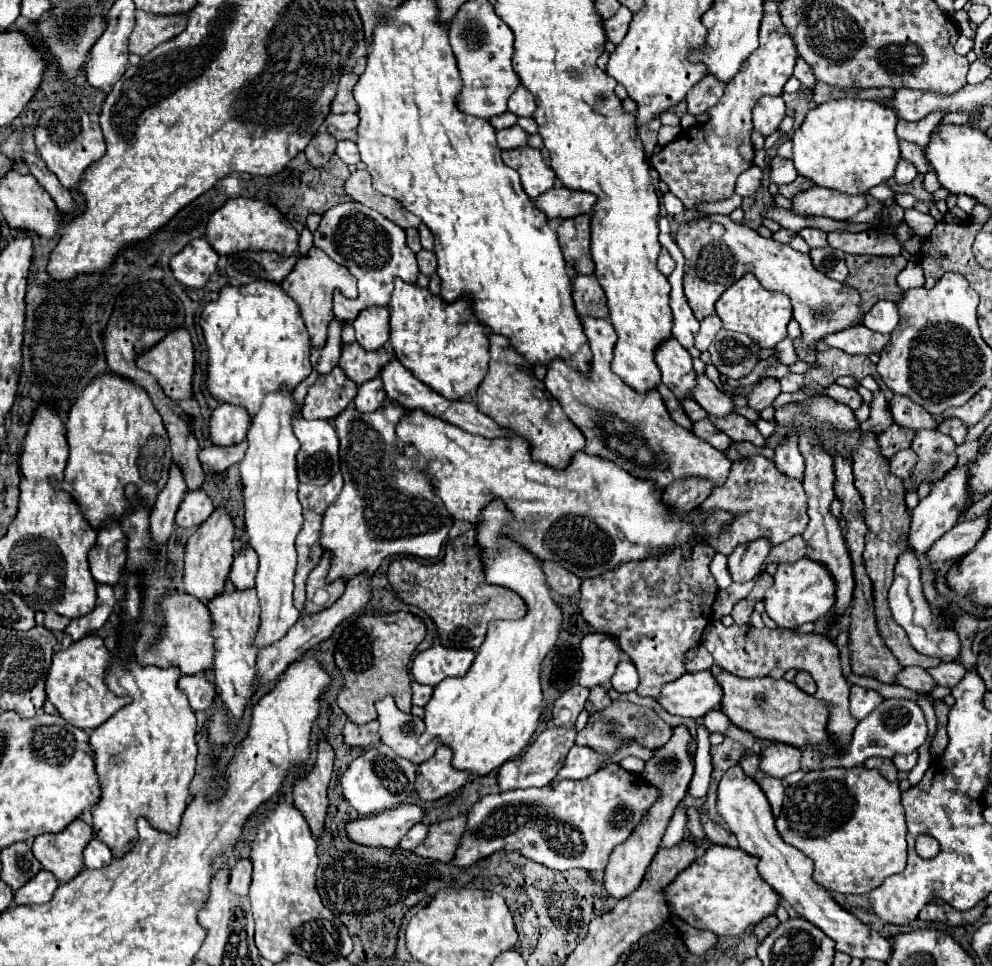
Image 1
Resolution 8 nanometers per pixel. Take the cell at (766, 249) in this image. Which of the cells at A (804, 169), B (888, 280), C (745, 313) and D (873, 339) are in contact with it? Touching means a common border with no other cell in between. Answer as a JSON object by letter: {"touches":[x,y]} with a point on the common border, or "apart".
{"A":"apart","B":{"touches":[859,295]},"C":{"touches":[761,285]},"D":{"touches":[842,329]}}

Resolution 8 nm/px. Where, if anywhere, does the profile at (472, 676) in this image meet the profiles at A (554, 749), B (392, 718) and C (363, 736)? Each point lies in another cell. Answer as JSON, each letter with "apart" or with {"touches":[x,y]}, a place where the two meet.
{"A":{"touches":[520,753]},"B":{"touches":[424,729]},"C":"apart"}

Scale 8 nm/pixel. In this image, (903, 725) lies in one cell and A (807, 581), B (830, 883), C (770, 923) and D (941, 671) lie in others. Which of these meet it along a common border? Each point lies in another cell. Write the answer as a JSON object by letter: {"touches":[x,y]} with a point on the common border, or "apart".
{"A":"apart","B":{"touches":[839,767]},"C":"apart","D":"apart"}

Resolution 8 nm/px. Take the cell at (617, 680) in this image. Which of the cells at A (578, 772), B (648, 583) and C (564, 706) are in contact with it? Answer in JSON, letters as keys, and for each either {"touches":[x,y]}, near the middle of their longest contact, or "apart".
{"A":"apart","B":{"touches":[636,669]},"C":"apart"}

